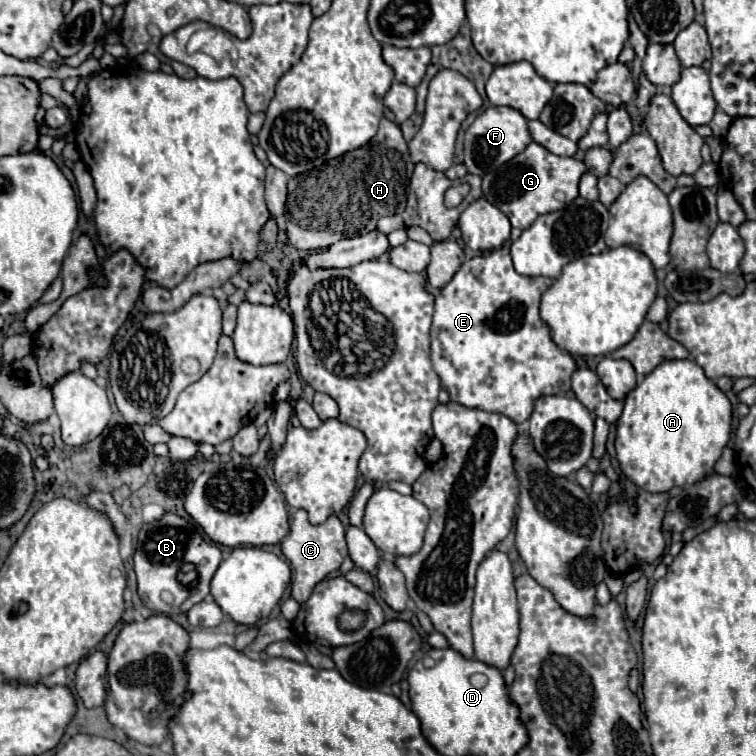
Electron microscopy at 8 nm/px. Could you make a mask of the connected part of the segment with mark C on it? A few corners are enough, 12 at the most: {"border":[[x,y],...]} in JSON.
{"border":[[304,510],[290,520],[282,554],[294,568],[292,598],[338,572],[348,556],[336,516],[312,526]]}

